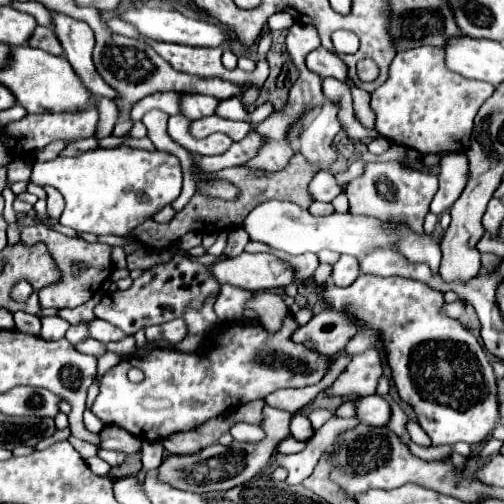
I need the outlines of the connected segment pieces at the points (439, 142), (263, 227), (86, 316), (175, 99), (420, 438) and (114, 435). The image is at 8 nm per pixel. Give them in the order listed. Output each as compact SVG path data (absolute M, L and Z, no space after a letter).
M420 46L398 52L394 62L390 64L388 80L376 88L370 96L370 108L376 114L376 130L390 138L396 144L406 144L422 154L436 154L436 152L456 152L466 150L470 146L470 134L472 134L472 120L478 112L478 108L486 102L488 96L494 94L494 86L480 80L468 80L460 74L450 72L444 66L444 50L432 48L432 46Z
M268 200L258 204L242 222L244 230L248 232L250 240L262 242L274 250L282 250L286 254L304 254L312 252L318 254L320 250L334 250L340 254L350 254L356 258L362 258L372 248L384 248L396 244L398 250L410 260L410 262L426 262L432 270L432 274L438 274L440 266L440 238L428 236L428 234L414 234L404 224L390 224L380 222L376 218L368 216L352 216L352 214L328 214L328 216L312 216L308 210L282 200Z
M92 296L84 306L78 306L78 308L72 308L72 310L60 310L58 316L68 320L70 324L80 324L80 320L94 320L94 306L100 302L100 296Z
M158 92L158 94L152 94L152 96L146 96L142 98L140 102L134 104L130 116L132 120L142 120L142 116L146 112L150 112L152 108L158 108L166 114L180 114L180 100L182 100L182 94L176 94L176 92Z
M408 420L406 430L408 430L408 436L410 436L412 442L416 442L416 444L420 444L420 446L430 446L430 438L428 438L426 432L418 426L416 420Z
M104 426L104 430L100 432L100 448L122 450L126 454L134 454L140 450L140 438L128 434L120 426Z

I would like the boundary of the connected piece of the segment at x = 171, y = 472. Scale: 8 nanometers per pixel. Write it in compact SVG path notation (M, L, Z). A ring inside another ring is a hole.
M264 406L264 422L260 424L260 428L266 432L264 440L260 440L260 442L232 442L230 446L212 444L196 454L168 456L158 468L160 480L172 484L178 490L196 492L196 494L214 494L214 492L224 492L224 490L230 490L234 486L246 484L248 480L252 480L258 472L262 472L266 468L276 446L286 436L290 436L290 430L288 430L290 418L292 418L292 414L288 414L284 410Z

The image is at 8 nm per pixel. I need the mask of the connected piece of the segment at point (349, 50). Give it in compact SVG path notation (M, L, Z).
M337 30L332 33L331 40L336 53L354 54L359 48L357 35L350 31Z

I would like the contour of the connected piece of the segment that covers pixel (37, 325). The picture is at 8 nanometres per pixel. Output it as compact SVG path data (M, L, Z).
M17 311L13 314L15 328L23 333L40 336L41 320L34 315Z

